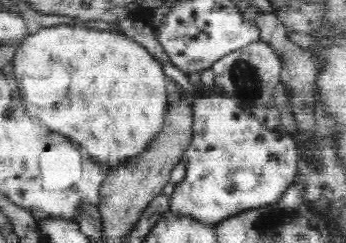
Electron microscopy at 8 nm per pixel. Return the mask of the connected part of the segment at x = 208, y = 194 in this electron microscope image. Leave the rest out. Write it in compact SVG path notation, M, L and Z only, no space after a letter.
M204 92L201 99L192 103L192 108L193 140L181 159L187 174L183 181L176 184L176 189L170 196L170 211L177 214L177 217L193 218L193 221L216 227L227 216L279 201L281 195L285 195L285 191L293 186L298 168L296 144L291 135L263 126L253 114L246 112L236 100L226 95L205 97Z

